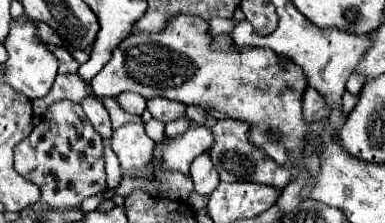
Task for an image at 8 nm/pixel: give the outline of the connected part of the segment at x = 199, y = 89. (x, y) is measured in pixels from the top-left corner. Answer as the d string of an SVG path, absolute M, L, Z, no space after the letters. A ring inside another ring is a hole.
M175 17L169 21L169 29L165 29L165 33L135 33L127 37L113 49L109 63L91 79L93 93L97 97L117 97L123 91L133 91L145 99L167 97L185 105L213 107L217 111L223 103L221 95L225 93L225 101L229 101L229 105L235 103L235 111L231 111L229 117L253 123L253 143L263 147L279 165L287 161L289 151L293 175L297 175L305 133L309 133L309 129L317 129L317 123L305 125L301 121L301 95L307 87L303 71L289 59L279 57L265 47L213 51L213 39L207 31L209 25L205 25L205 21ZM281 61L287 61L285 69L279 65Z

